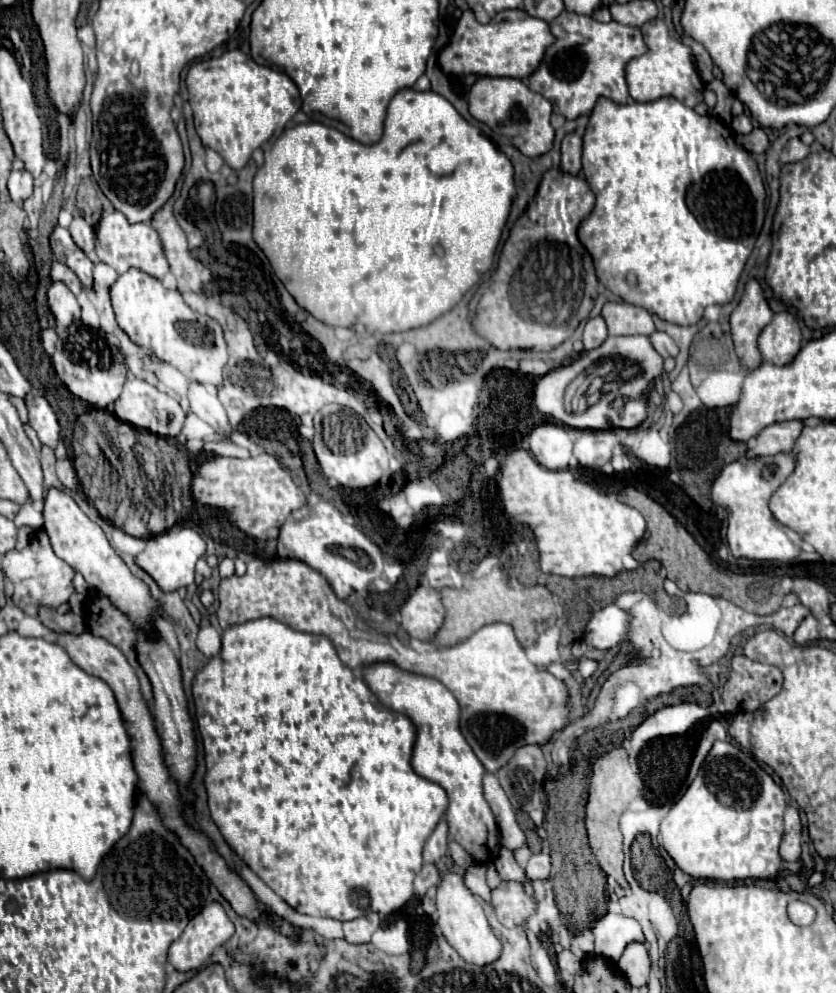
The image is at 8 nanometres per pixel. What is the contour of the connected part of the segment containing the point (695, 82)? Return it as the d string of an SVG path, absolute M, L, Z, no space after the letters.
M660 17L644 23L640 31L642 31L648 51L644 55L628 61L628 65L626 65L626 83L628 83L630 97L634 101L654 101L654 99L670 95L688 107L694 107L696 103L700 103L704 83L696 71L690 47L680 43L680 39L672 37Z

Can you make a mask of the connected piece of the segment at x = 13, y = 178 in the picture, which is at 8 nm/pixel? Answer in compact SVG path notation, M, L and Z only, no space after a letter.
M26 169L10 173L8 191L14 203L24 203L32 195L32 187L34 187L34 179Z

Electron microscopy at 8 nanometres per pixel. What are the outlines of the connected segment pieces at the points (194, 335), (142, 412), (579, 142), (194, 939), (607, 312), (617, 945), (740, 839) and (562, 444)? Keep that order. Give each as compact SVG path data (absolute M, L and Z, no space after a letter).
M130 269L124 275L120 275L116 279L116 283L110 287L110 297L112 297L112 307L114 307L114 313L116 313L118 325L128 333L128 337L134 343L138 343L140 347L152 351L152 355L148 356L146 363L144 363L144 371L152 374L155 372L155 370L151 370L151 364L153 358L157 357L162 361L166 361L166 363L170 363L170 365L174 365L176 369L180 369L188 379L194 379L194 381L204 383L204 385L210 383L210 385L216 385L216 387L222 383L222 369L224 369L226 359L228 359L222 329L220 329L218 323L214 323L214 319L208 319L208 317L196 313L194 309L190 309L184 303L180 291L166 289L152 275L146 275L144 271L138 271L138 269Z
M126 381L124 385L124 391L122 395L118 397L118 401L114 403L116 407L116 417L124 423L130 423L138 429L148 429L156 435L162 435L162 437L176 437L182 429L182 423L184 423L184 411L182 407L178 405L178 401L174 401L172 397L168 397L166 393L160 393L156 387L152 387L150 383L146 381Z
M568 133L562 139L562 169L566 173L578 175L582 169L583 139L576 133Z
M214 901L208 907L204 907L194 919L190 919L190 923L184 929L184 933L170 945L170 949L168 949L168 961L180 973L196 971L196 969L200 969L210 959L210 955L214 953L214 949L220 947L220 945L224 945L232 935L234 935L232 921L228 919L224 907Z
M606 303L602 317L608 325L608 335L650 335L656 331L652 315L630 303Z
M606 913L598 917L592 925L592 935L594 935L594 953L614 963L620 959L624 947L630 941L642 943L646 941L640 925L634 919L616 913Z
M716 741L708 753L698 777L692 781L684 797L662 819L660 839L662 847L676 861L676 865L694 879L738 881L738 879L768 879L776 877L782 859L778 845L782 839L782 815L786 811L786 795L774 779L744 751L728 741Z
M554 423L538 425L530 437L530 451L546 469L568 469L572 459L572 441L566 435L566 429Z

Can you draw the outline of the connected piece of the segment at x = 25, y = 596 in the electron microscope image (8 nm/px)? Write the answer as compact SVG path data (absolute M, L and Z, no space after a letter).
M38 529L34 533L34 537L30 539L30 543L22 551L16 551L16 549L8 551L2 559L2 569L10 577L10 581L14 583L14 595L12 595L14 603L26 615L36 617L36 609L40 605L48 605L48 607L56 609L62 603L68 603L70 595L74 593L74 585L72 585L74 569L54 555L44 529Z

